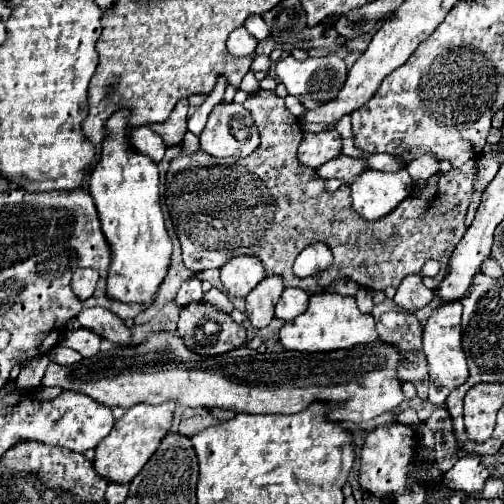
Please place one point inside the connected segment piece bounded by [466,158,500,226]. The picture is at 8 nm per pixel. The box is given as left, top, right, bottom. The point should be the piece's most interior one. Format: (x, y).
(486, 170)

